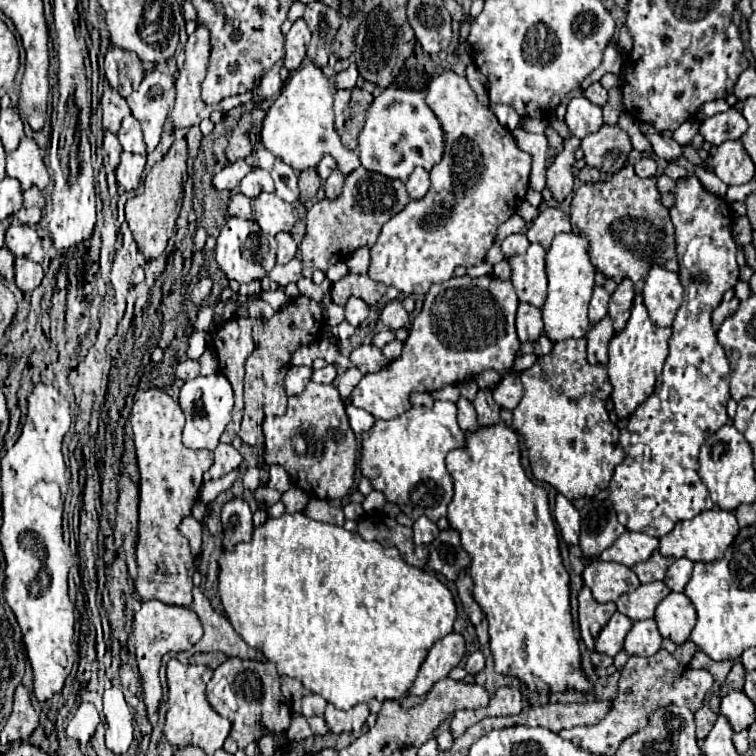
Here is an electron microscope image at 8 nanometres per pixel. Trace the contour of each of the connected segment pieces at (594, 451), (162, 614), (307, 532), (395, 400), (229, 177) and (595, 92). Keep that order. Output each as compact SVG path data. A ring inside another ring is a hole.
M586 338L556 342L552 352L548 352L546 356L538 356L536 364L520 374L520 382L524 386L524 396L514 408L512 428L524 436L534 478L540 482L548 482L568 500L588 498L608 488L614 468L624 460L626 454L618 440L620 430L616 424L610 422L606 412L606 400L612 392L612 384L602 364L588 364Z
M158 600L142 602L140 610L134 616L134 648L136 648L136 662L140 668L140 680L144 690L144 704L146 712L152 716L158 712L162 700L162 684L158 678L162 656L168 652L187 651L202 638L202 624L198 616L182 606L170 606Z
M302 512L282 514L280 518L268 518L266 524L254 530L250 542L240 542L238 546L234 546L234 550L222 550L218 558L218 596L222 600L228 622L234 626L234 630L242 636L242 640L250 648L262 652L270 662L274 662L280 674L300 680L310 692L320 694L326 702L334 704L338 710L350 710L358 702L368 702L370 698L378 698L382 702L404 698L428 650L436 640L452 632L456 620L454 596L434 574L406 564L396 548L384 548L378 542L366 542L358 532L348 532L342 526L312 520Z
M482 276L482 278L450 278L448 282L434 284L426 294L424 306L412 322L412 330L408 340L404 342L402 356L392 360L388 368L382 368L376 374L366 374L360 384L352 392L352 404L356 408L366 410L374 418L390 420L394 416L404 414L410 408L410 392L432 392L444 388L448 384L460 384L468 378L468 374L480 374L486 368L494 368L504 374L516 358L520 348L520 340L514 328L514 316L518 308L518 296L510 280L500 280L496 276Z
M238 160L222 168L218 174L214 174L212 184L216 190L234 190L248 172L250 172L250 166L244 160Z
M594 82L592 86L588 86L588 88L584 90L584 96L586 96L590 102L598 104L598 106L604 106L606 100L608 100L608 92L606 92L606 88L604 88L600 82Z

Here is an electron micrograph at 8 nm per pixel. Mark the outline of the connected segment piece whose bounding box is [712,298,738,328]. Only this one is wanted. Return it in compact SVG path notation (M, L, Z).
M732 298L730 302L722 302L714 312L712 312L712 324L714 328L718 328L730 314L734 314L738 308L738 298Z

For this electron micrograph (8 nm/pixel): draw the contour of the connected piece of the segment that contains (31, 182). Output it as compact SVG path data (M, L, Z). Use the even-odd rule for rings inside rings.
M24 136L20 140L20 146L14 152L8 152L6 174L20 180L22 190L28 190L30 186L38 186L38 188L48 186L50 176L34 138Z

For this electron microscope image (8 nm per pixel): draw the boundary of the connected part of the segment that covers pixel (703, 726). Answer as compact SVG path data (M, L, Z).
M706 702L702 704L700 710L694 712L694 716L696 716L696 738L698 738L698 742L700 742L700 740L704 740L704 738L708 736L710 728L714 726L714 722L716 722L718 716L716 716L714 712L710 712L710 708L708 708Z

